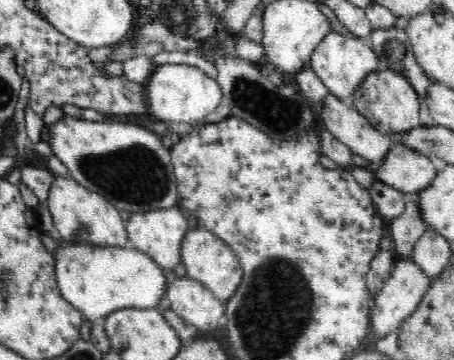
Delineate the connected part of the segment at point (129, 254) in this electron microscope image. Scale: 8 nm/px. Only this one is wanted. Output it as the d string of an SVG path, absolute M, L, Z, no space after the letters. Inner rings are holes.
M58 241L60 246L55 252L55 277L63 298L81 311L84 318L93 322L96 318L106 317L115 310L153 309L159 300L166 295L167 278L163 269L149 257L149 255L136 250L131 246L119 247L93 247L91 245L71 244Z

